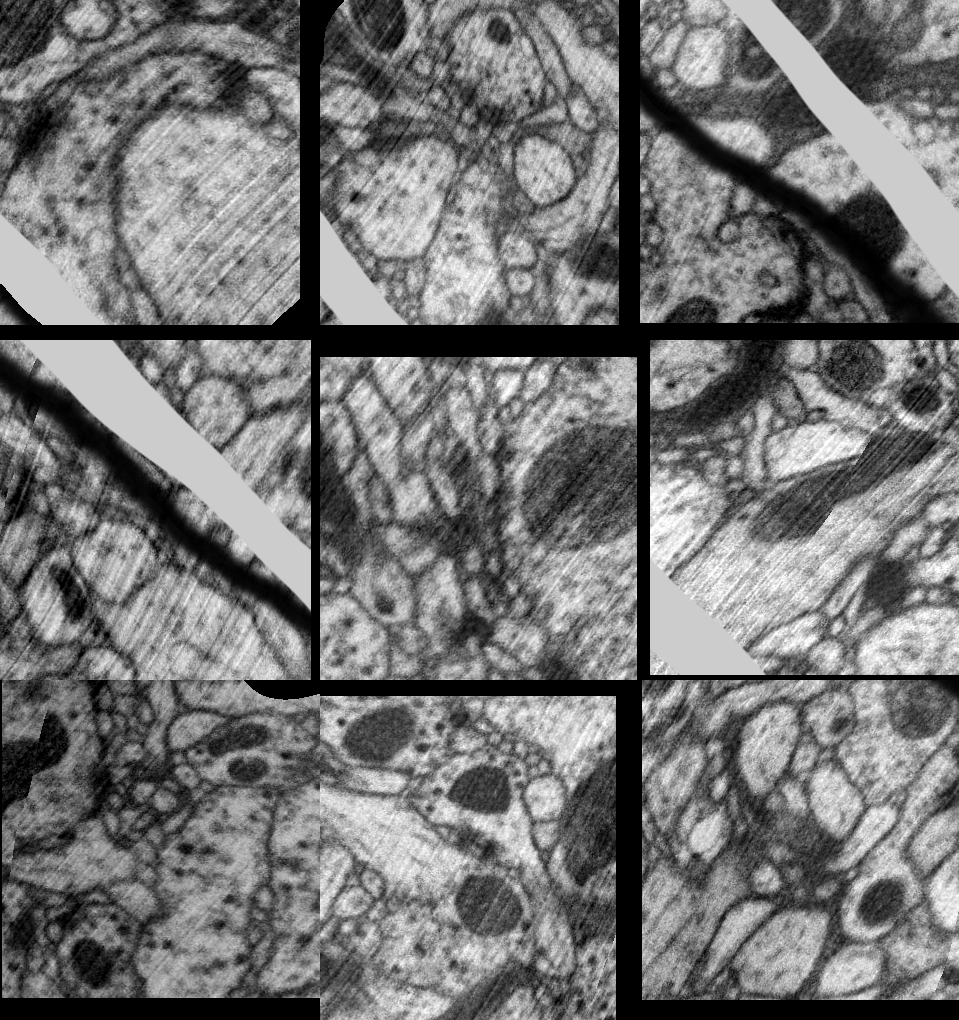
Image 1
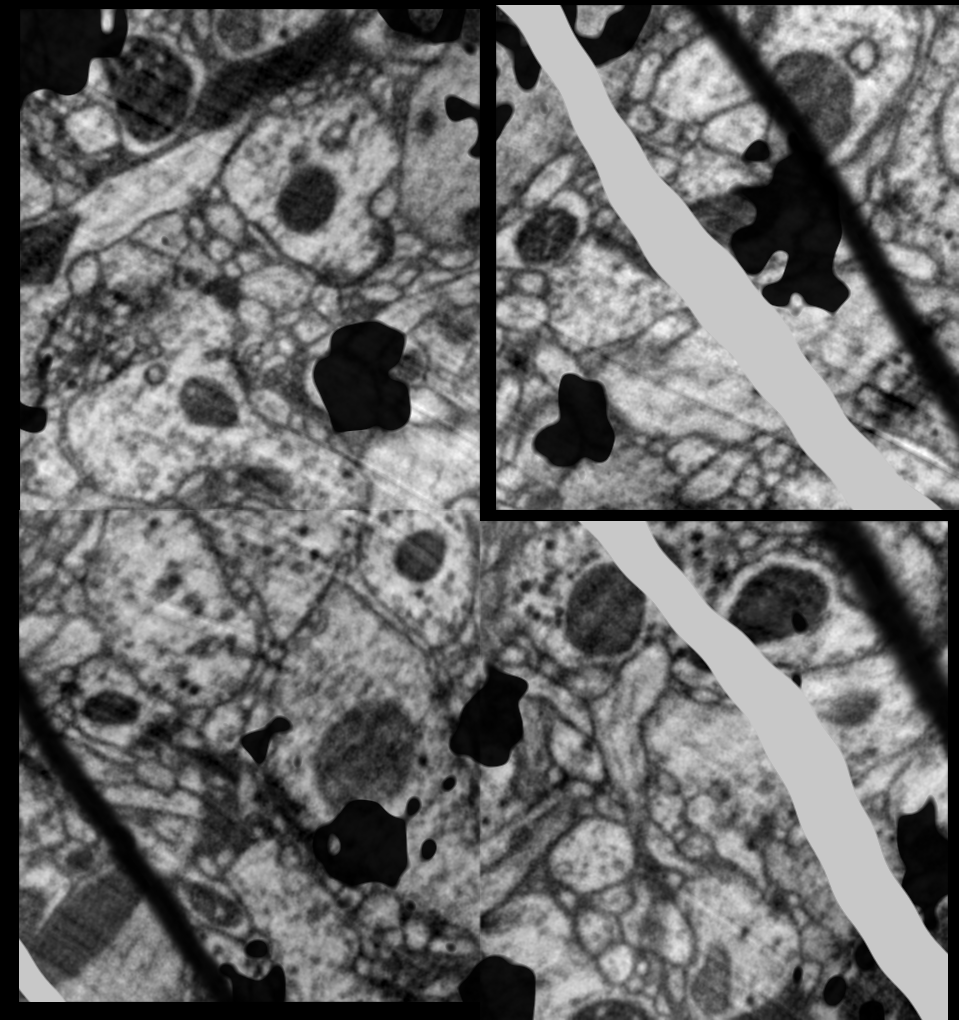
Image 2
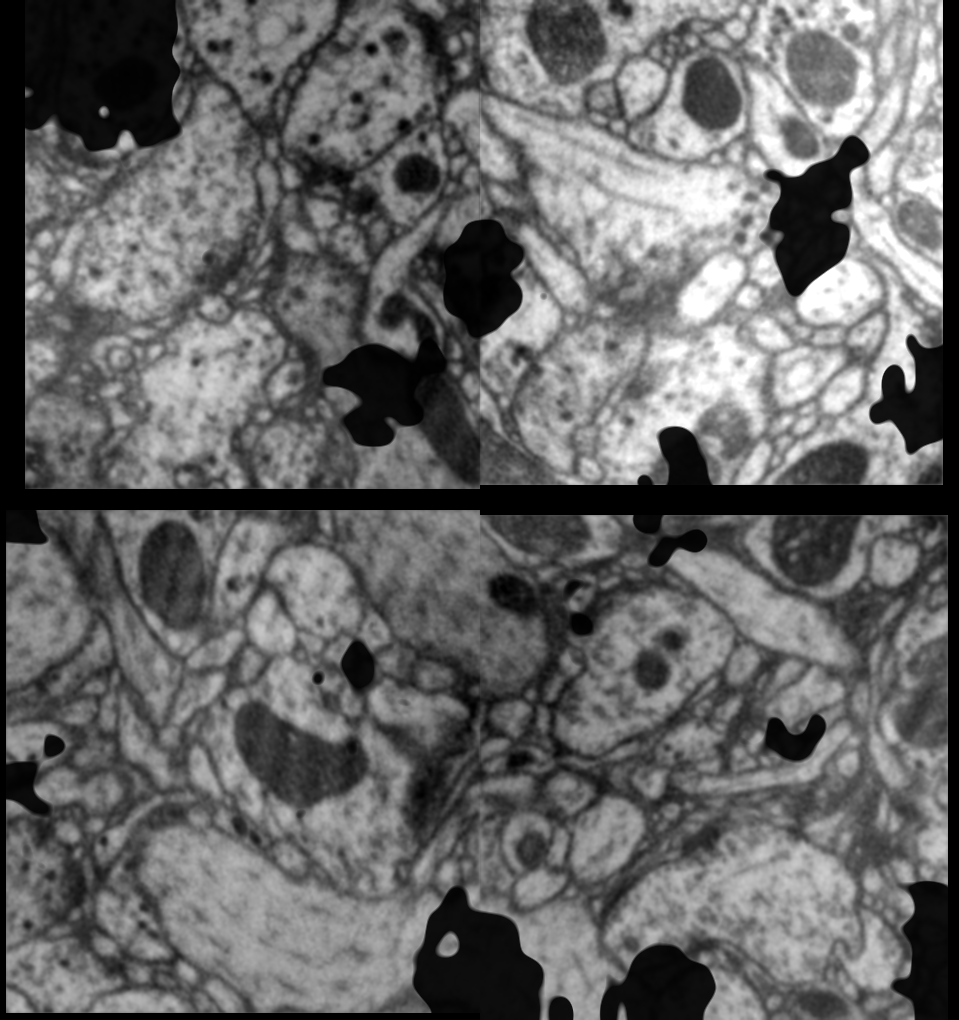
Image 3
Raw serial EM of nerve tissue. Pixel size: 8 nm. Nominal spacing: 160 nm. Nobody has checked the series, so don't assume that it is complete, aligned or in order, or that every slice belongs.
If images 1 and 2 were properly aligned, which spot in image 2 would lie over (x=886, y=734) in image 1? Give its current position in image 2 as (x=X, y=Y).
(x=456, y=360)

